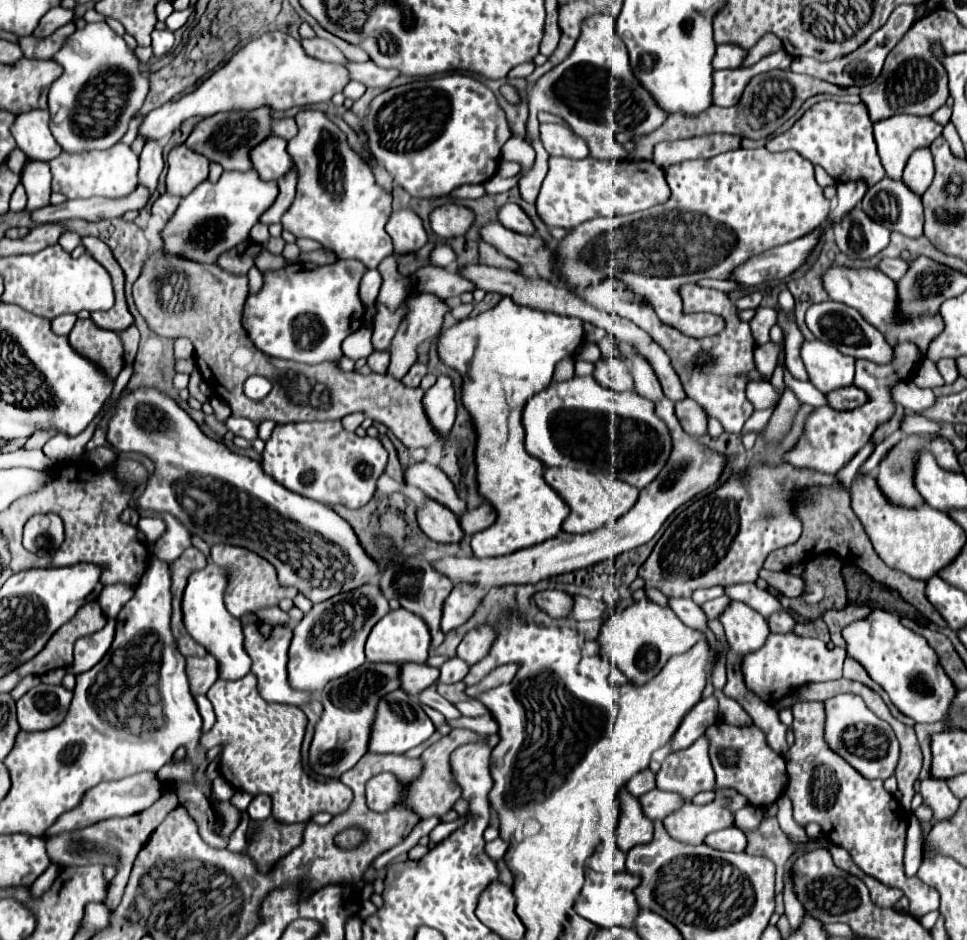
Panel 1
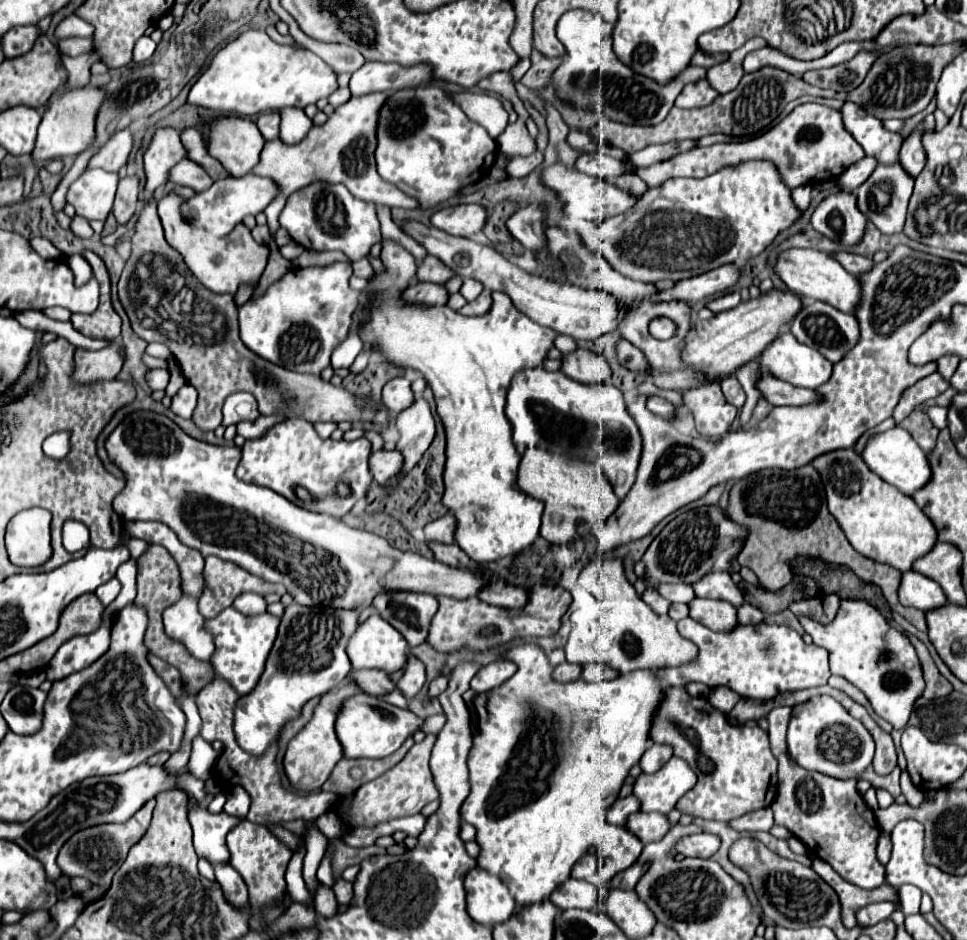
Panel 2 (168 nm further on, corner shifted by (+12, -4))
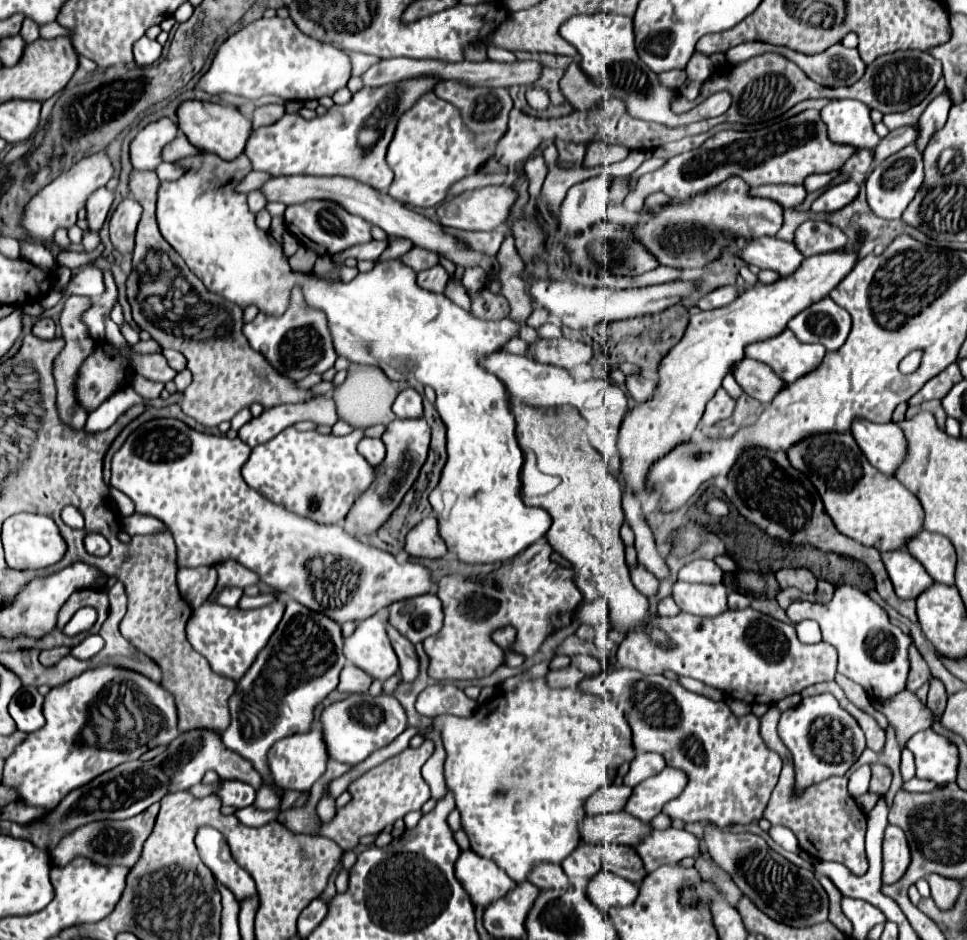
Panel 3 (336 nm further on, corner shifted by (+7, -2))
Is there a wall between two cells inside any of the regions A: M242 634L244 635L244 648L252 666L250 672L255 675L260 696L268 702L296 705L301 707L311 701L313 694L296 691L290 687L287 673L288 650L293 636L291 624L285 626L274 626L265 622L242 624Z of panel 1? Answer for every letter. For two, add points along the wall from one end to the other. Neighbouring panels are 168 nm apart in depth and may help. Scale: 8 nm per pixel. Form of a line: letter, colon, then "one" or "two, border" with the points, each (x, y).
A: one

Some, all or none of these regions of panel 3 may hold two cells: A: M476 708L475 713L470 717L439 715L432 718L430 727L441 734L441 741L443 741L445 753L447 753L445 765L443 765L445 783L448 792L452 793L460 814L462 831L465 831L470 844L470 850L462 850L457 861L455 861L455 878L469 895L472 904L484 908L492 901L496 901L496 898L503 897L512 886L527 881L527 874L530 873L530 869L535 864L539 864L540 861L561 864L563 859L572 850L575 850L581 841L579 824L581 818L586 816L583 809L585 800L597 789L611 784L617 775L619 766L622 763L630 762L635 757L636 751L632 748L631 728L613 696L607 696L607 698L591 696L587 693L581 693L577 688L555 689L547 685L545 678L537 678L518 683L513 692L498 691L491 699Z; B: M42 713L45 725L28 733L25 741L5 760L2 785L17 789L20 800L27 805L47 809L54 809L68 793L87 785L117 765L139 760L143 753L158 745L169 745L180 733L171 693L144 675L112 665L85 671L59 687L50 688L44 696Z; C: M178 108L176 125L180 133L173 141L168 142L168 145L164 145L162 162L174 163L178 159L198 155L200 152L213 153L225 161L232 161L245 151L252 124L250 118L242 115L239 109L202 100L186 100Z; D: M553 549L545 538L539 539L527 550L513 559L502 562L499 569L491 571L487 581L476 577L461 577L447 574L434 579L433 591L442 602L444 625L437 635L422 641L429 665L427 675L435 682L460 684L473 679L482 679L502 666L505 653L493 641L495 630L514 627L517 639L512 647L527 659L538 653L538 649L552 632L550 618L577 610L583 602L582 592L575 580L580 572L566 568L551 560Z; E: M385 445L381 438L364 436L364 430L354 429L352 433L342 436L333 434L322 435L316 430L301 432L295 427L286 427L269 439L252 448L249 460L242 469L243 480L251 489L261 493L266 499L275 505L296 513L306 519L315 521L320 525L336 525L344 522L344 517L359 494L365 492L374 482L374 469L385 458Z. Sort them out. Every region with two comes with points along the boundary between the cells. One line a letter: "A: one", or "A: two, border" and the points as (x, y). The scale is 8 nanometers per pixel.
A: two, border (469, 850), (492, 860), (515, 884)
B: one
C: two, border (180, 131), (190, 142), (199, 152)
D: one
E: two, border (363, 435), (356, 443), (355, 448), (373, 466)

